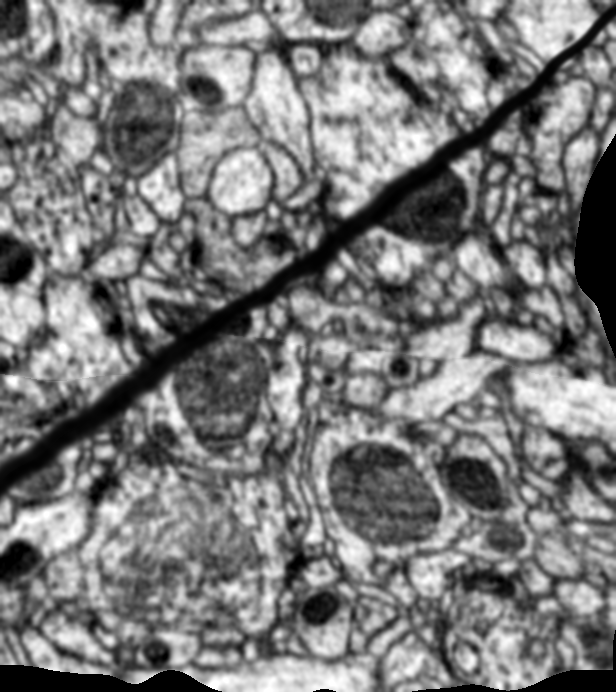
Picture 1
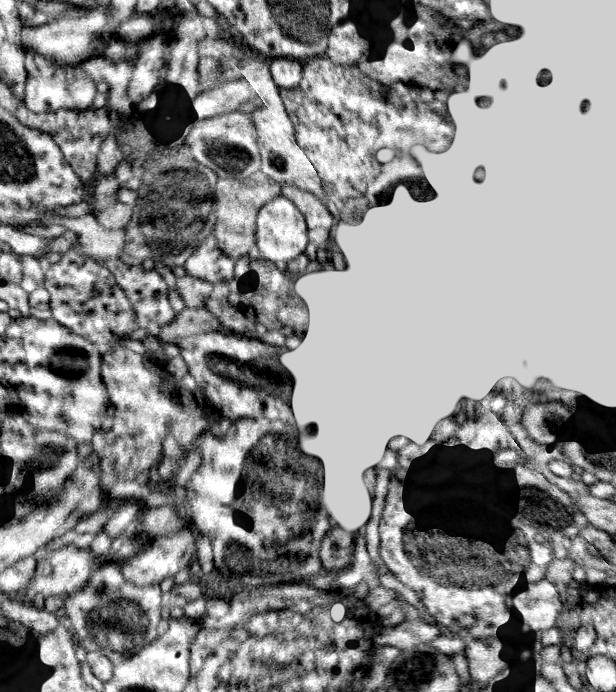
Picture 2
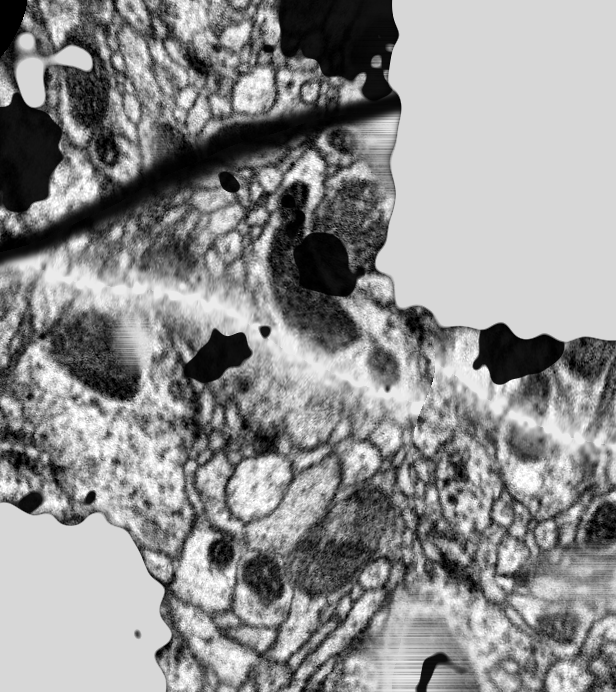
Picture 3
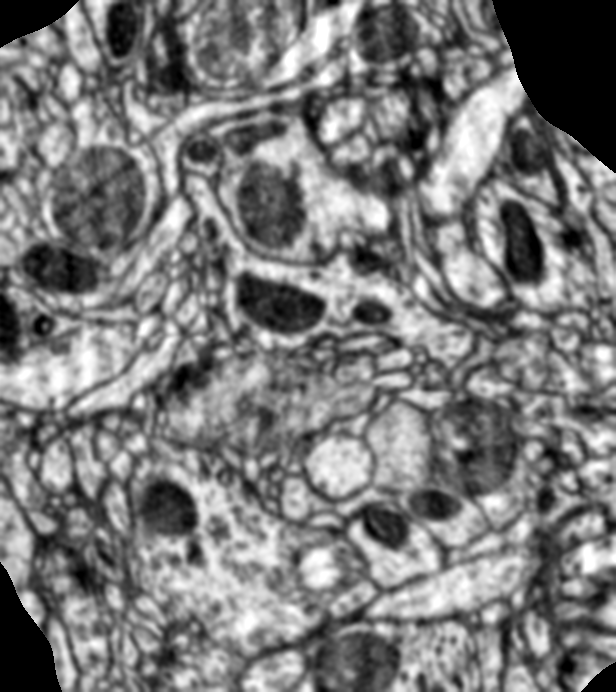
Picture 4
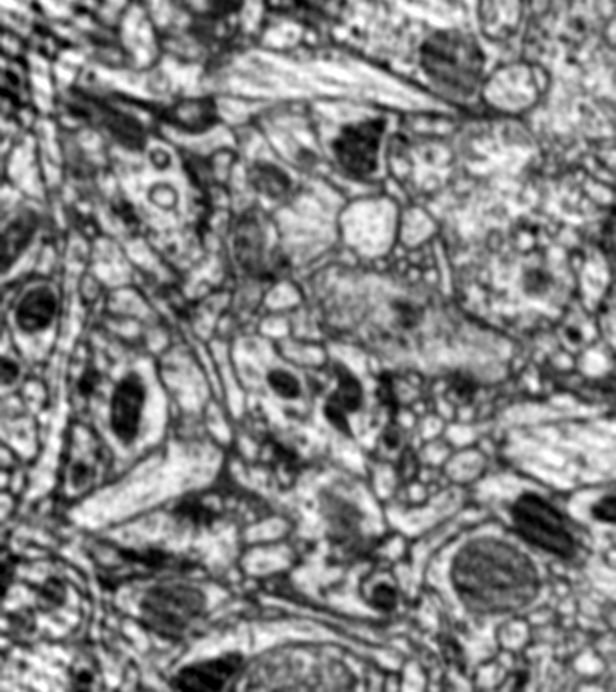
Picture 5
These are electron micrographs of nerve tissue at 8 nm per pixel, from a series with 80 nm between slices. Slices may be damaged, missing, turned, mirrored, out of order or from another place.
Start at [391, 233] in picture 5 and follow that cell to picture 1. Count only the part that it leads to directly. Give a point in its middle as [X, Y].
[242, 183]

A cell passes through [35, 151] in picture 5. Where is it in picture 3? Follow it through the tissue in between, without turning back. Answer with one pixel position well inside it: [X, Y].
[569, 677]

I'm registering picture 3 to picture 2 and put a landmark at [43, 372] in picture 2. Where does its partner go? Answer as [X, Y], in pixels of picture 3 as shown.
[549, 455]

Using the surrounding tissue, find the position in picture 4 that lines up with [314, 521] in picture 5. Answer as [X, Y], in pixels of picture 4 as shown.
[295, 188]

